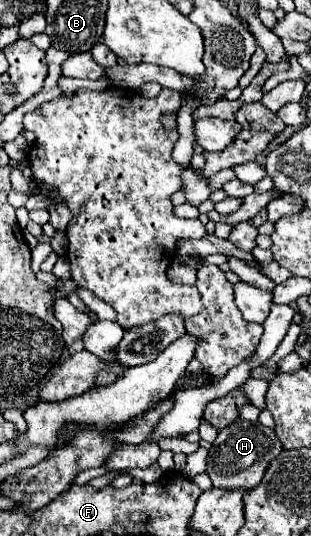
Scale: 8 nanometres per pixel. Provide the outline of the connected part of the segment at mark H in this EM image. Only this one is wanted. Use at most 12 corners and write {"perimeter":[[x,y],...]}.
{"perimeter":[[237,418],[207,458],[217,488],[255,488],[283,452],[273,428]]}

